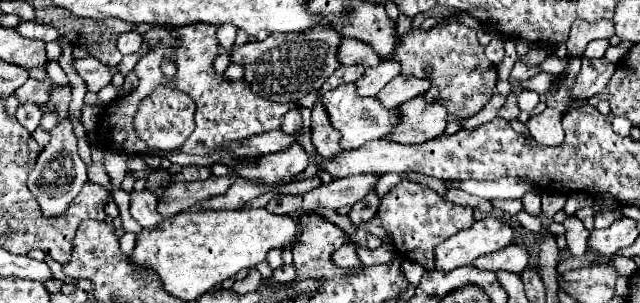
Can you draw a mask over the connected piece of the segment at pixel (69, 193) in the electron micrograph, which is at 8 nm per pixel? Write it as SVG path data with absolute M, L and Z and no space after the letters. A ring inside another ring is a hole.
M61 120L51 130L51 140L37 156L33 172L29 172L27 186L37 198L45 216L59 216L71 204L71 200L81 192L81 186L87 182L87 166L77 154L77 138L73 134L73 124L69 120Z

